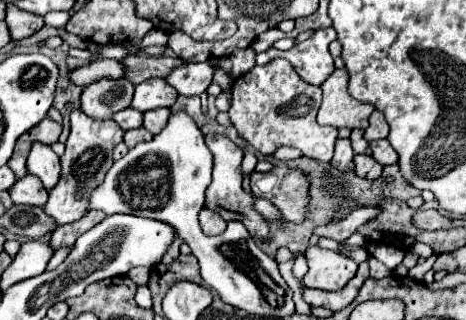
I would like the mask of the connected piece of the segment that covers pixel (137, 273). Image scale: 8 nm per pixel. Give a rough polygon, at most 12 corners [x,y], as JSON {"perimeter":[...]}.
{"perimeter":[[147,267],[129,269],[127,277],[137,285],[145,285]]}

